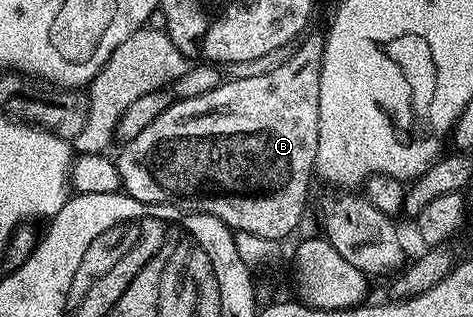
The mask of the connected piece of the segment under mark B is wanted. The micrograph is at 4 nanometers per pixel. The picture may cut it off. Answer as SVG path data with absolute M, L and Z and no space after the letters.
M309 33L295 47L297 50L285 62L278 63L269 74L252 74L249 78L236 78L233 82L224 80L221 81L218 88L214 88L202 96L173 101L149 126L142 128L142 132L138 132L138 136L125 141L123 143L124 151L117 158L114 158L114 165L120 174L120 185L123 193L129 194L134 200L142 200L150 204L158 204L159 202L186 204L189 211L214 216L218 220L222 220L234 232L241 230L273 240L281 240L280 238L286 237L287 234L294 233L296 225L300 222L300 217L304 214L304 209L308 206L308 185L311 184L312 174L314 178L314 171L317 169L318 120L320 119L318 116L318 96L320 95L325 39L321 35L319 38L318 35L311 34Z

